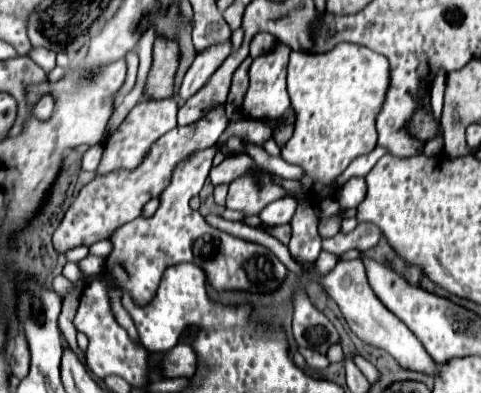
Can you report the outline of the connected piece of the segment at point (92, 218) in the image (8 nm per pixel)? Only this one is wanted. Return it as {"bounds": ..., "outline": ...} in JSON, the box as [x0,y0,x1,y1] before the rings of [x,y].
{"bounds":[54,105,228,253],"outline":[[[214,105],[210,107],[196,123],[184,125],[184,127],[174,127],[174,131],[168,131],[154,143],[142,165],[134,171],[114,171],[110,175],[100,175],[88,185],[84,185],[74,199],[74,203],[68,207],[62,223],[54,231],[54,247],[58,253],[64,253],[66,249],[72,249],[76,245],[92,245],[100,239],[106,239],[116,227],[136,219],[144,205],[158,197],[164,189],[166,183],[170,183],[170,175],[174,173],[174,167],[178,163],[190,159],[194,151],[204,151],[206,147],[212,147],[222,131],[228,125],[226,117],[226,105]]]}

